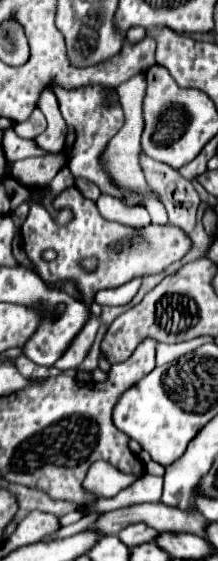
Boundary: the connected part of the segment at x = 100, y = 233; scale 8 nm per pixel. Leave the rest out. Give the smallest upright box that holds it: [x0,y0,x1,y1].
[20,186,190,308]

